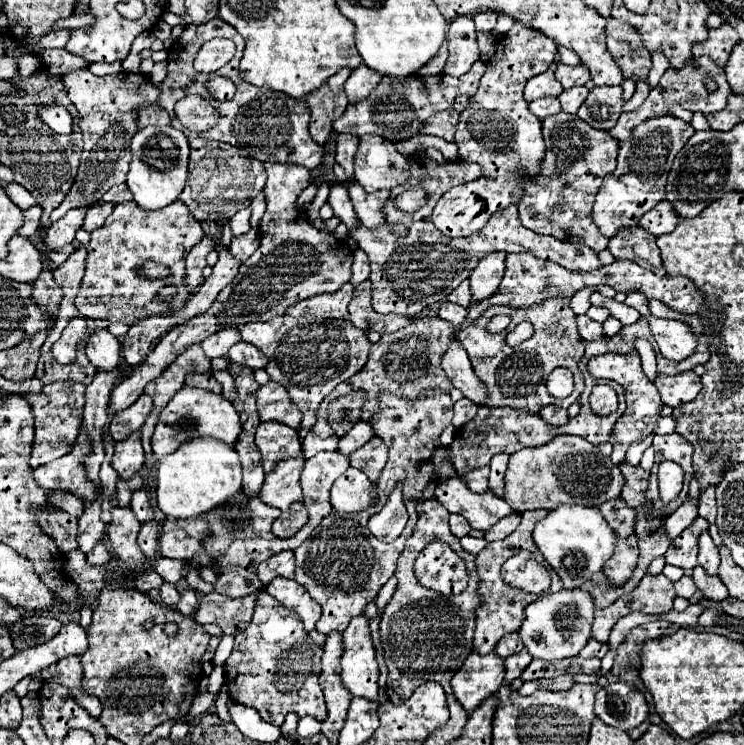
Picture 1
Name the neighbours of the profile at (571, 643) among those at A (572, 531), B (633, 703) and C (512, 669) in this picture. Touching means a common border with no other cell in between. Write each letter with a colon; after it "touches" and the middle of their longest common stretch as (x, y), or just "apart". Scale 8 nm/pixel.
A: touches (572, 588)
B: apart
C: touches (529, 652)

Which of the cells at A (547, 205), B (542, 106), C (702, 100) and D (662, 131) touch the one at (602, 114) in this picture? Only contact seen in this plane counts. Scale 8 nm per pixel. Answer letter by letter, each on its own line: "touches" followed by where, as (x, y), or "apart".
A: touches (590, 125)
B: apart
C: touches (616, 121)
D: apart

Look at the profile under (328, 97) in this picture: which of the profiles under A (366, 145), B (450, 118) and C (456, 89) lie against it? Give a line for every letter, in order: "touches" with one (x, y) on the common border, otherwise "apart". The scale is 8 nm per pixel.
A: apart
B: apart
C: touches (338, 117)

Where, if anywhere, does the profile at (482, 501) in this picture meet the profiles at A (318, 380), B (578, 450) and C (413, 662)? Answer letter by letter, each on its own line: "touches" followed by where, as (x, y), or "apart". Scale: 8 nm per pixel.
A: apart
B: touches (508, 504)
C: touches (442, 505)

